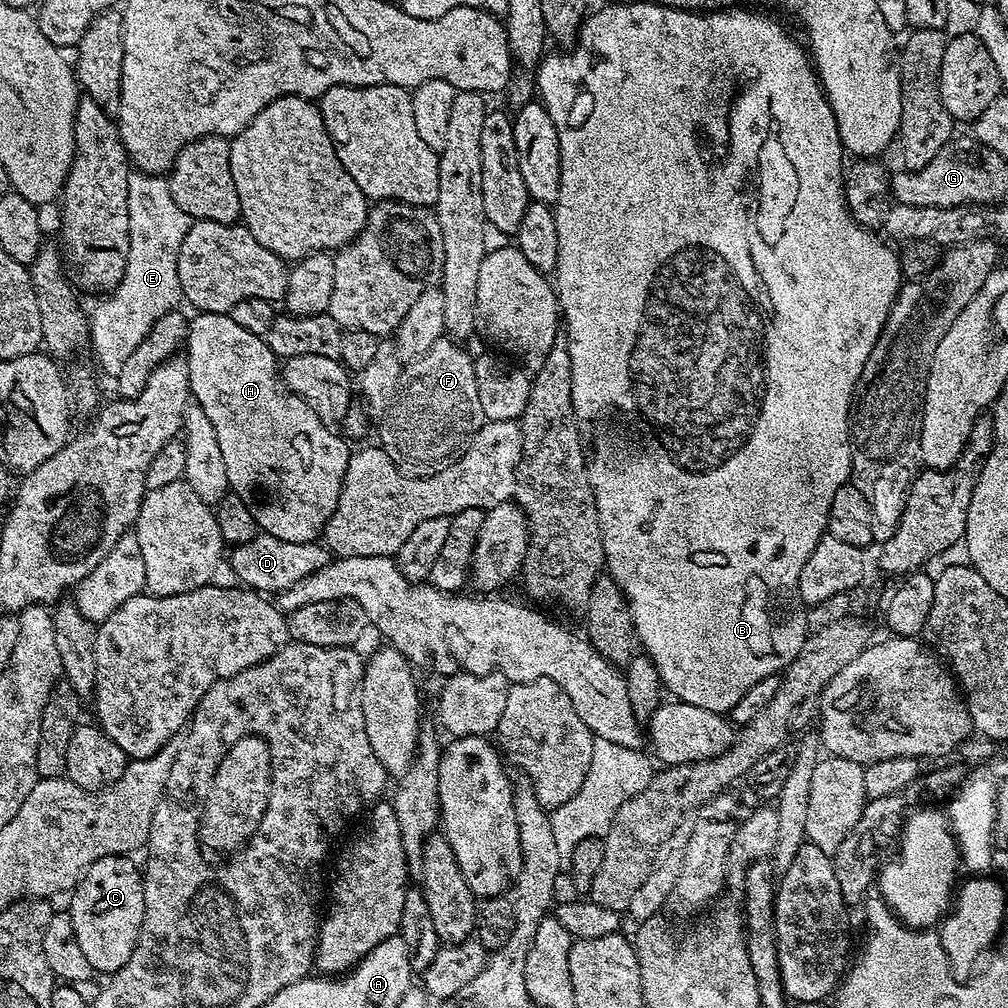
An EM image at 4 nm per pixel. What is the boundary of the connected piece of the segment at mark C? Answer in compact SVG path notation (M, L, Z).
M128 854L98 858L94 866L85 870L70 896L74 935L96 974L117 972L130 962L130 954L134 954L144 913L144 878L137 861L135 864L132 859Z

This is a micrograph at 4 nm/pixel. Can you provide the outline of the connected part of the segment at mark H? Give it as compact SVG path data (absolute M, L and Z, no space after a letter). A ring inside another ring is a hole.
M196 312L193 317L193 320L189 319L187 321L186 359L188 361L188 387L194 397L195 407L201 408L206 414L206 418L210 418L210 423L213 424L214 430L218 434L218 446L222 449L222 459L226 466L229 489L236 492L238 498L242 498L242 502L246 502L246 506L250 506L250 514L254 514L257 529L261 533L274 538L282 538L282 542L319 541L325 526L328 525L328 520L338 506L338 498L342 490L342 482L344 481L350 455L349 441L339 431L333 430L329 425L324 424L322 418L318 418L318 414L314 414L314 410L306 401L300 396L295 396L284 385L281 365L278 363L277 356L270 350L270 346L266 346L264 337L250 334L250 330L242 330L242 326L238 326L238 322L234 322L234 318L230 314Z

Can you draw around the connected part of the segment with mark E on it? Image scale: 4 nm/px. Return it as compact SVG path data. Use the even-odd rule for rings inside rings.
M139 170L128 178L128 209L132 241L124 277L90 312L90 349L108 378L122 374L122 362L126 362L138 342L150 334L150 326L154 326L162 314L179 309L182 304L176 252L182 238L186 238L190 217L174 202L163 175Z

